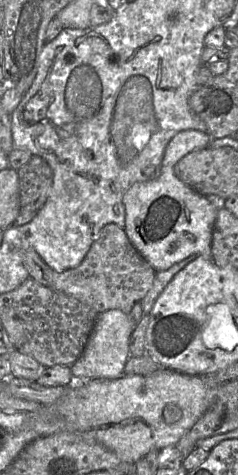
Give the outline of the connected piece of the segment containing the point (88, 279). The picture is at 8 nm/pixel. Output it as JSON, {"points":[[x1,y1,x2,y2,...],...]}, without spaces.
{"points":[[114,223,105,225,94,243,91,245,82,263,63,272,56,272,50,268,34,249,28,249,23,254,23,264,29,272,30,278,68,296,74,297,80,302,94,308,98,313,118,309,129,314,132,307,140,302,151,289,156,271,146,262,128,239,124,229]]}

